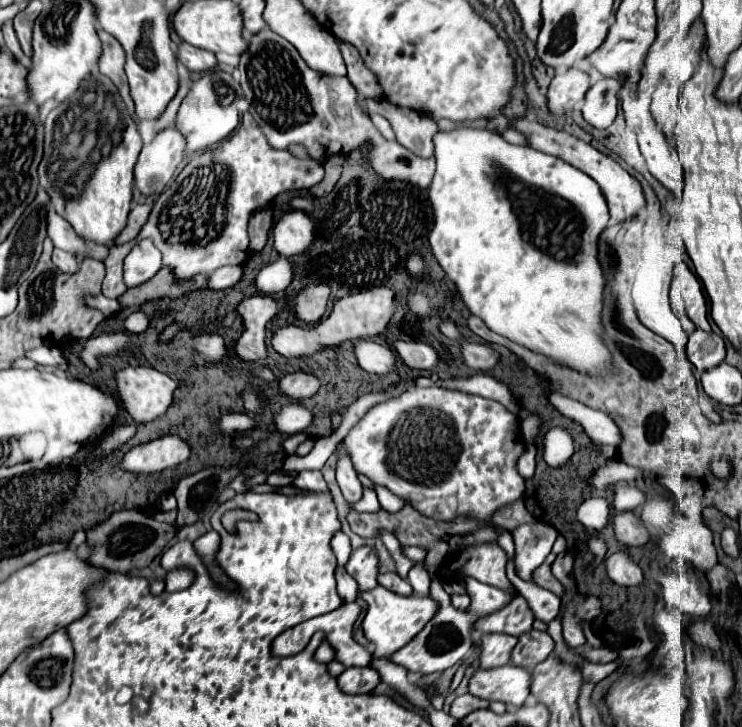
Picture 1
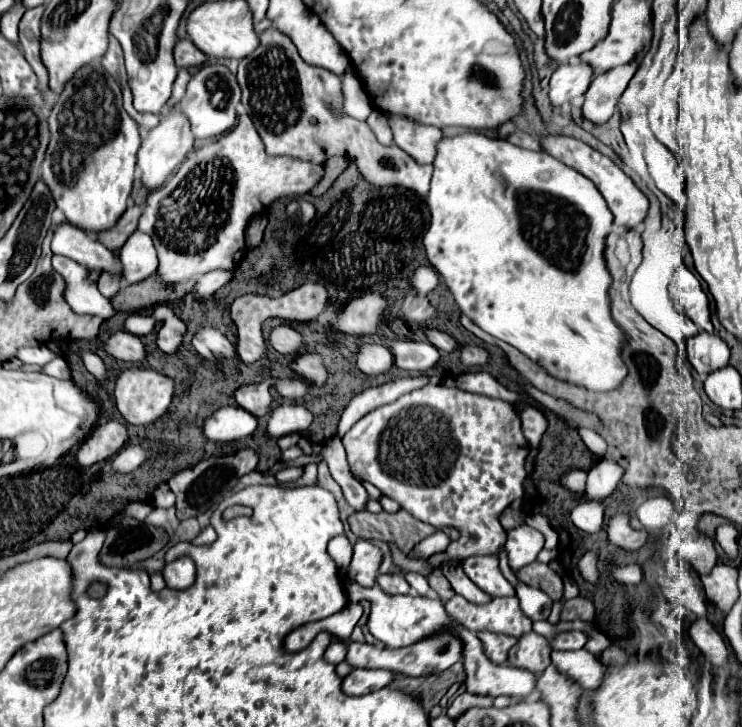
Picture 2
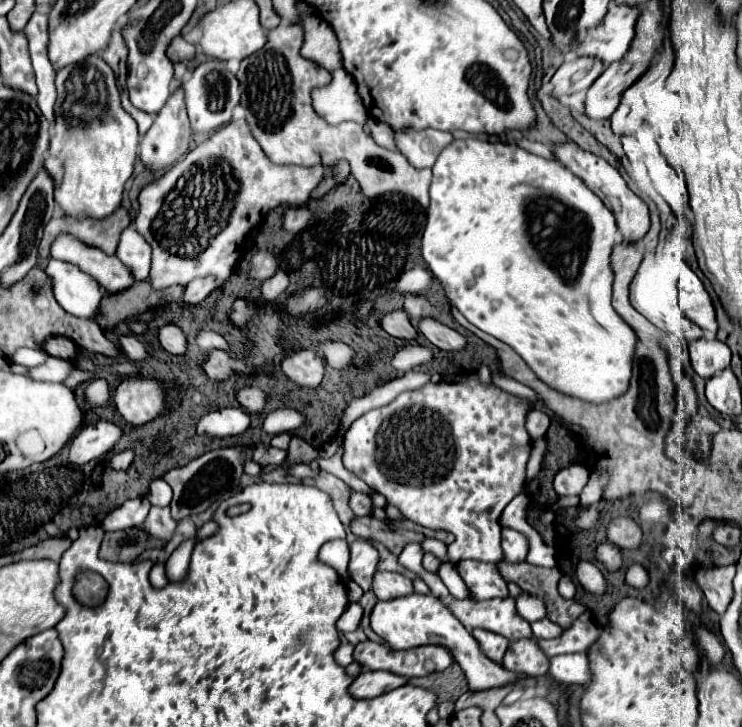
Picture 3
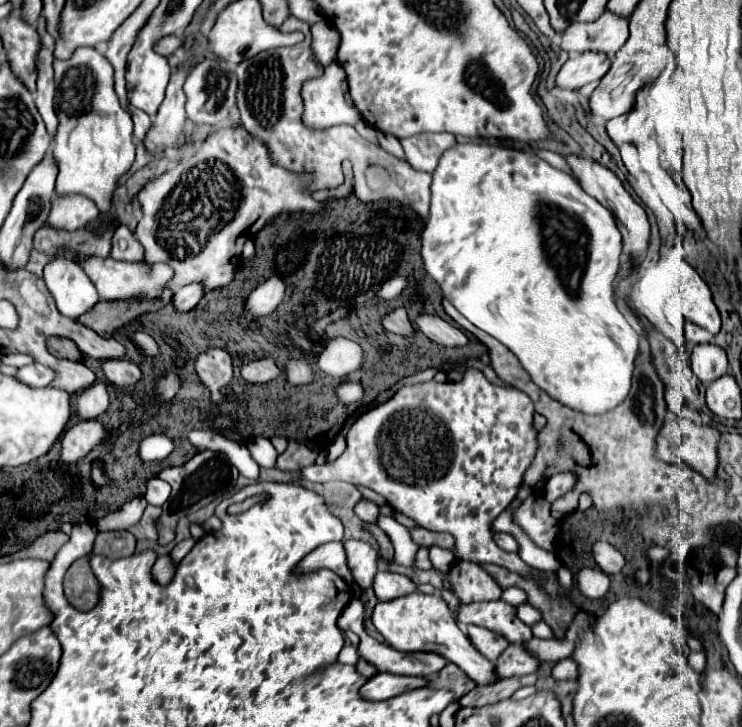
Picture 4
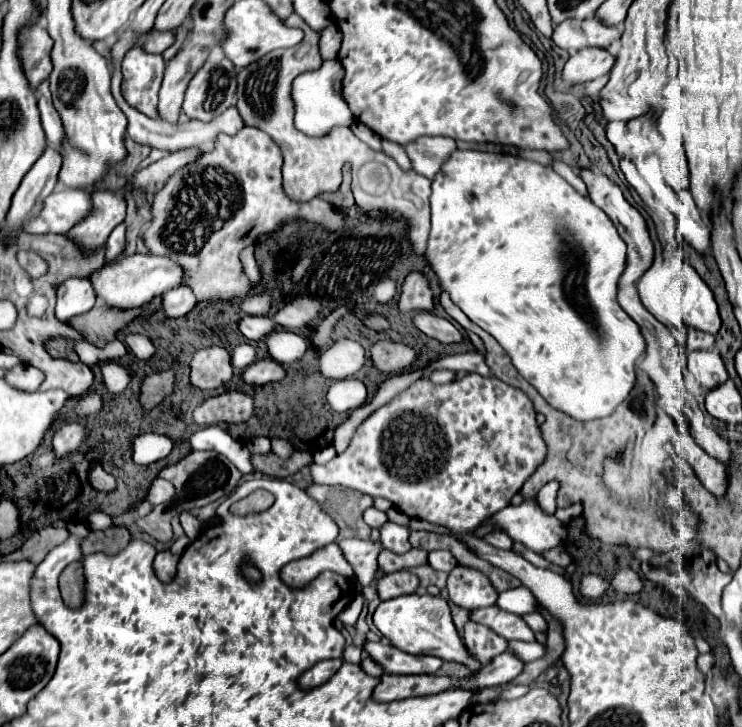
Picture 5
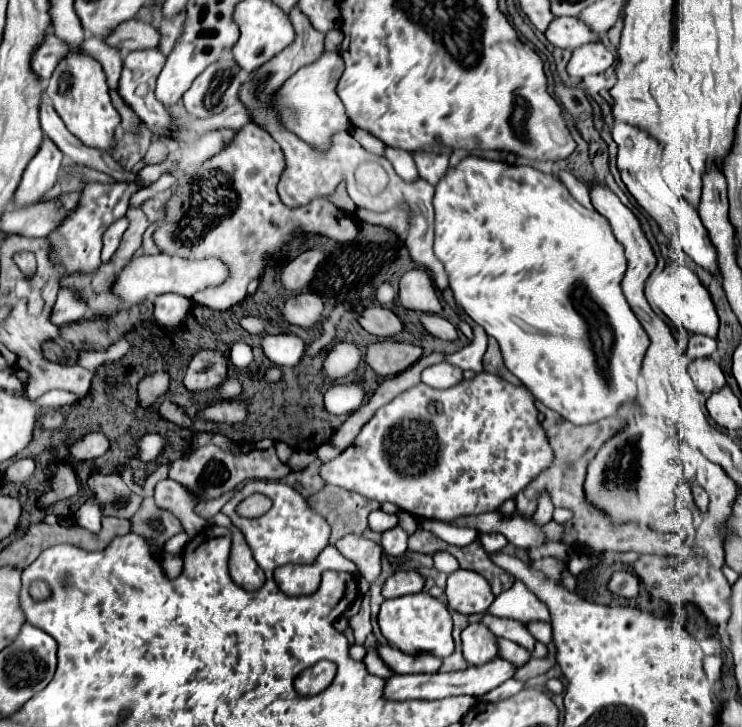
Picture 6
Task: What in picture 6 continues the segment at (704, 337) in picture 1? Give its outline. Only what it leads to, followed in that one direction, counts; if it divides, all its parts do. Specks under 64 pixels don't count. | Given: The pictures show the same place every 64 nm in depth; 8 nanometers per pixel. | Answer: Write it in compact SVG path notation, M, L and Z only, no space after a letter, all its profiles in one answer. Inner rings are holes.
M696 358L696 360L690 360L688 372L690 372L696 388L702 394L706 394L706 396L710 396L712 392L720 390L726 384L724 372L722 372L722 368L718 366L718 362L714 358Z

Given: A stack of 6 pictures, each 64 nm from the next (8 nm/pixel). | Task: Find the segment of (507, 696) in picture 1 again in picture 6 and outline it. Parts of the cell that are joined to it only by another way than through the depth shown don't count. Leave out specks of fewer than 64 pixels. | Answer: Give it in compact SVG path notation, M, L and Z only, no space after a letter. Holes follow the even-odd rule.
M426 592L384 600L378 612L378 626L382 630L382 636L388 640L388 644L396 646L406 654L436 652L438 658L448 658L456 650L448 606Z

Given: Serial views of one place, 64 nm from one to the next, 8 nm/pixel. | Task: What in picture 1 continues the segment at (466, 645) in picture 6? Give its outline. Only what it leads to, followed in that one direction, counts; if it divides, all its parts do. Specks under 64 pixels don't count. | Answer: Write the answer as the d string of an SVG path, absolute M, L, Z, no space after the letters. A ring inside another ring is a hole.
M486 634L482 642L482 654L478 658L478 666L484 670L500 668L510 662L510 652L512 646L516 644L514 636L504 636L504 634Z

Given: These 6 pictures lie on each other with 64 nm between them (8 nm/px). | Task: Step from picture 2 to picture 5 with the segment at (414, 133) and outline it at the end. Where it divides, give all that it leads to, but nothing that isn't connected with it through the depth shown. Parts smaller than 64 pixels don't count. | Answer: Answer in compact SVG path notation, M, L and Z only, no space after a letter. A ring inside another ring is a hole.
M420 136L420 140L406 144L404 150L412 160L412 168L432 180L442 162L456 150L456 142L448 136Z

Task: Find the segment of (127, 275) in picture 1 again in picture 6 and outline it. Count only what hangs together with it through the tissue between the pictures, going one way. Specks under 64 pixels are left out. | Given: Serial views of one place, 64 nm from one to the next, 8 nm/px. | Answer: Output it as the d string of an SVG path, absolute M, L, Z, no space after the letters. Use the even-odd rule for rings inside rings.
M122 218L122 220L114 222L114 224L106 230L106 234L104 234L104 248L102 248L102 262L108 262L108 260L114 256L114 252L116 252L118 246L120 246L120 240L122 240L122 234L124 234L126 226L128 226L128 220Z

